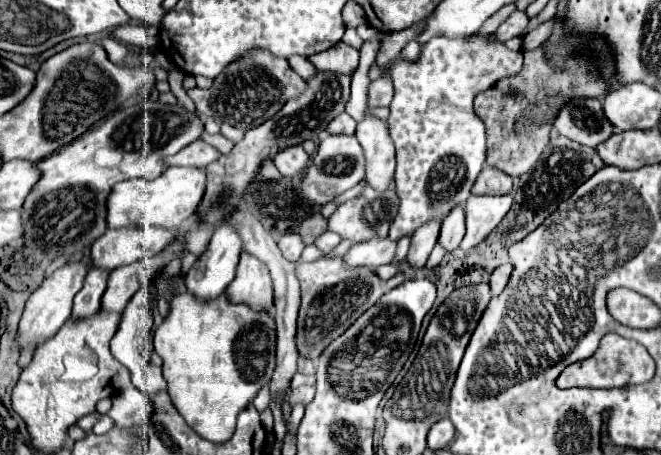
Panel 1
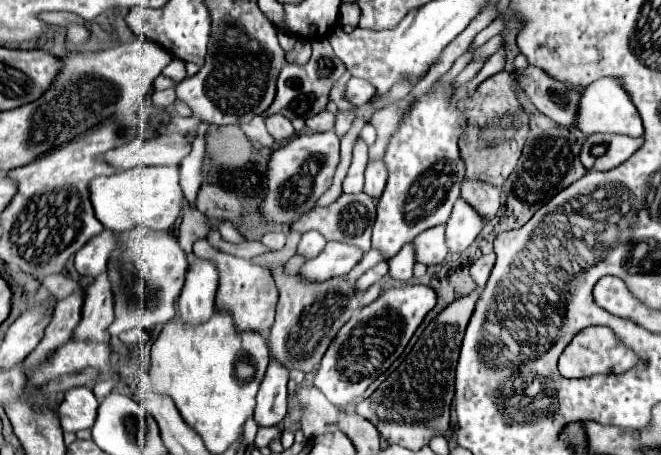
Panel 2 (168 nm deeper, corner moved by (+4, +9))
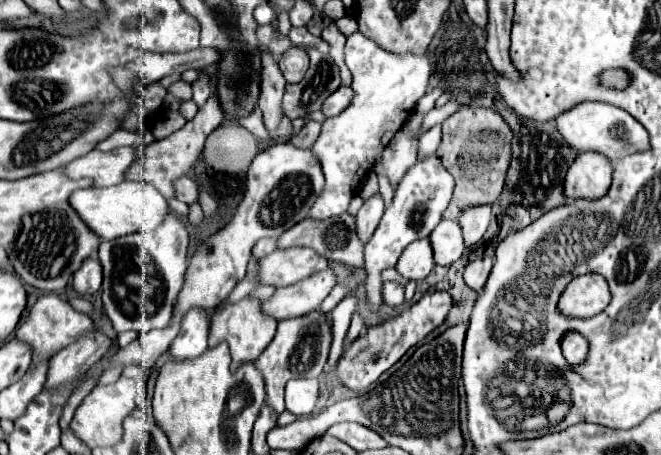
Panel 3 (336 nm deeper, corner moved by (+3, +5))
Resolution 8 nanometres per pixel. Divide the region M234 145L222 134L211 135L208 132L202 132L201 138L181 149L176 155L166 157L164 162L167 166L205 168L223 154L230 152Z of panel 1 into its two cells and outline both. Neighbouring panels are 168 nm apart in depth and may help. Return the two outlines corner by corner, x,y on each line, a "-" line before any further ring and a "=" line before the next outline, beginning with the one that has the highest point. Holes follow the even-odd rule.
202,132
201,138
210,143
210,145
216,147
216,149
223,154
230,152
235,145
230,139
227,139
227,137
222,134
211,135
208,134
208,132
=
198,138
197,141
193,141
176,155
166,157
164,162
167,166
205,168
211,165
213,161
217,161
222,155
223,153
218,151
216,147
210,145
202,138

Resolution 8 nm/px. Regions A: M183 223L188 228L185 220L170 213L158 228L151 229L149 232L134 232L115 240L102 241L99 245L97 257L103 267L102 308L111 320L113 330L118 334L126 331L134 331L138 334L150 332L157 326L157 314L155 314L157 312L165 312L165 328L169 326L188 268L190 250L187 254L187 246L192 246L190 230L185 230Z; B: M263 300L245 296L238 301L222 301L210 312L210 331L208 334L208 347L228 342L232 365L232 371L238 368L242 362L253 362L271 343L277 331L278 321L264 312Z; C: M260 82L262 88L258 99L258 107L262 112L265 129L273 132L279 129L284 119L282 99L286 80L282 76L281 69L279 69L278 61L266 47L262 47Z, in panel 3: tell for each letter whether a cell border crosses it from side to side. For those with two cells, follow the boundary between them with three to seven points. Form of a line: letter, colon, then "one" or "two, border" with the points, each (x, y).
A: one
B: one
C: one

